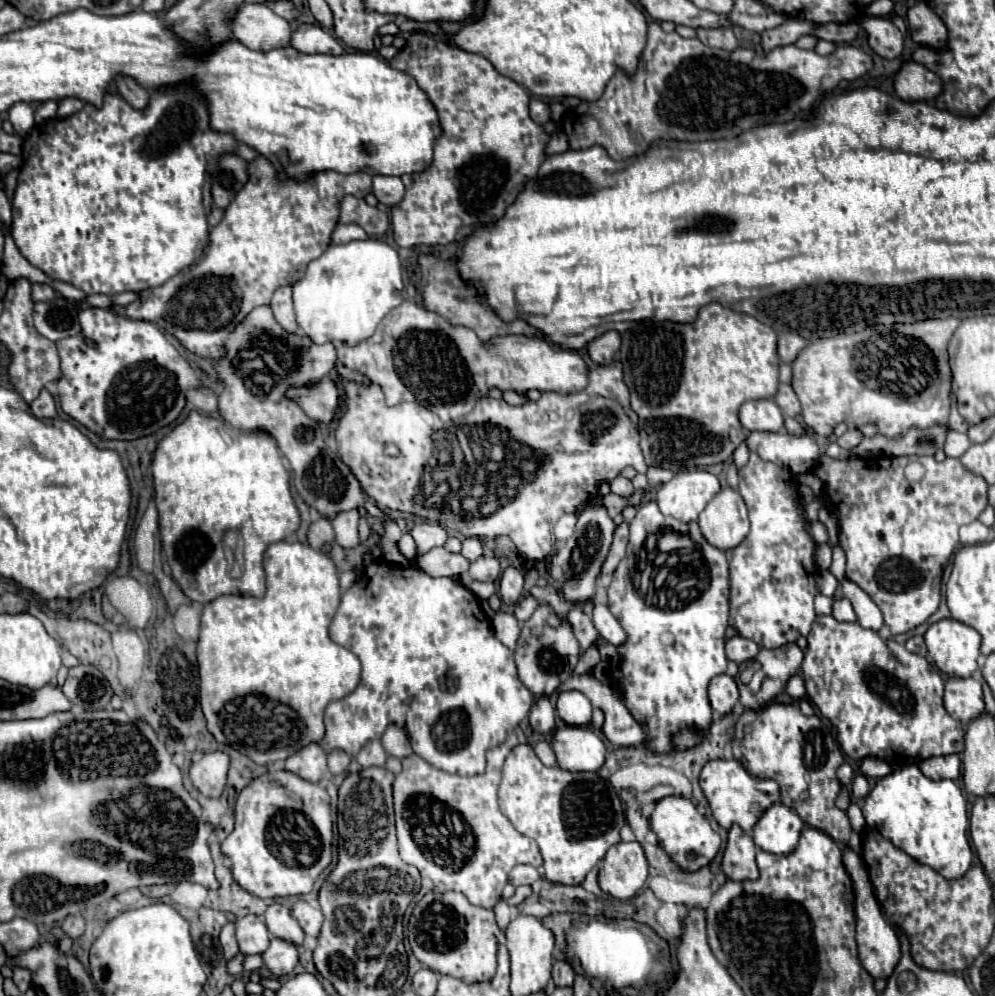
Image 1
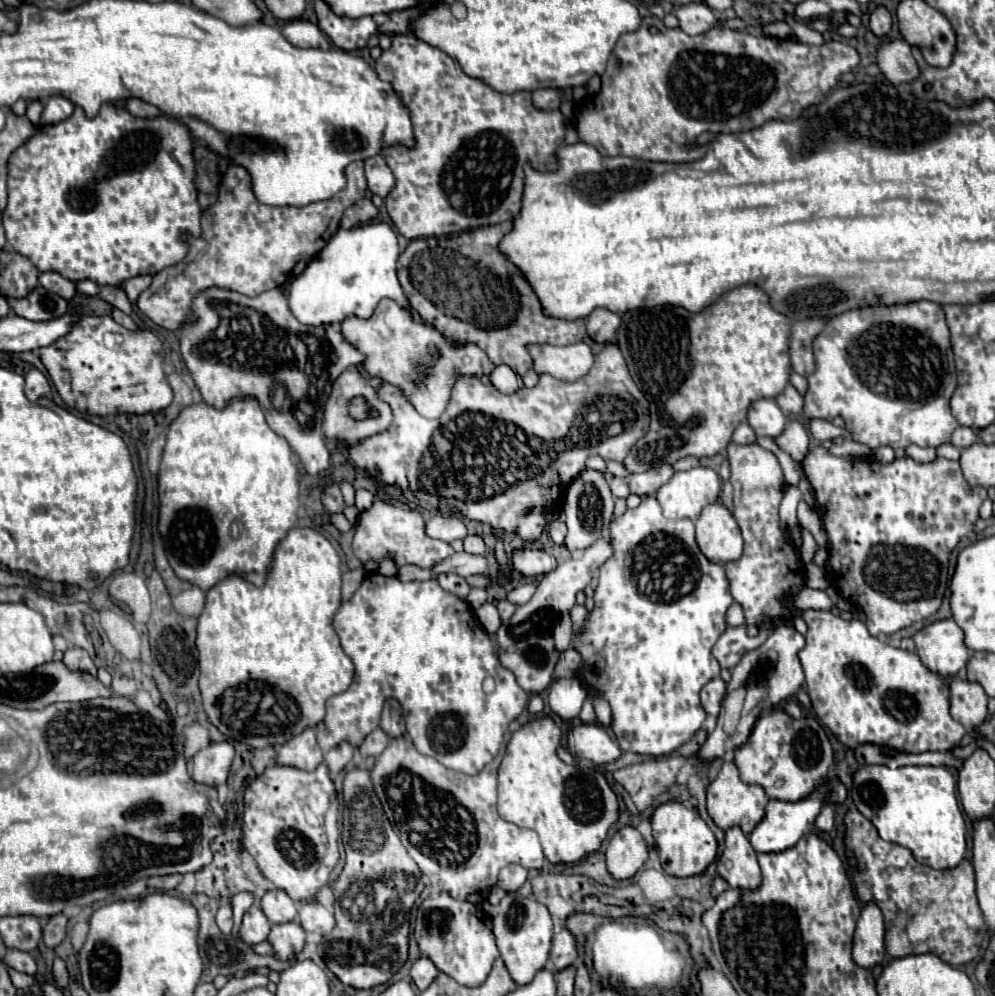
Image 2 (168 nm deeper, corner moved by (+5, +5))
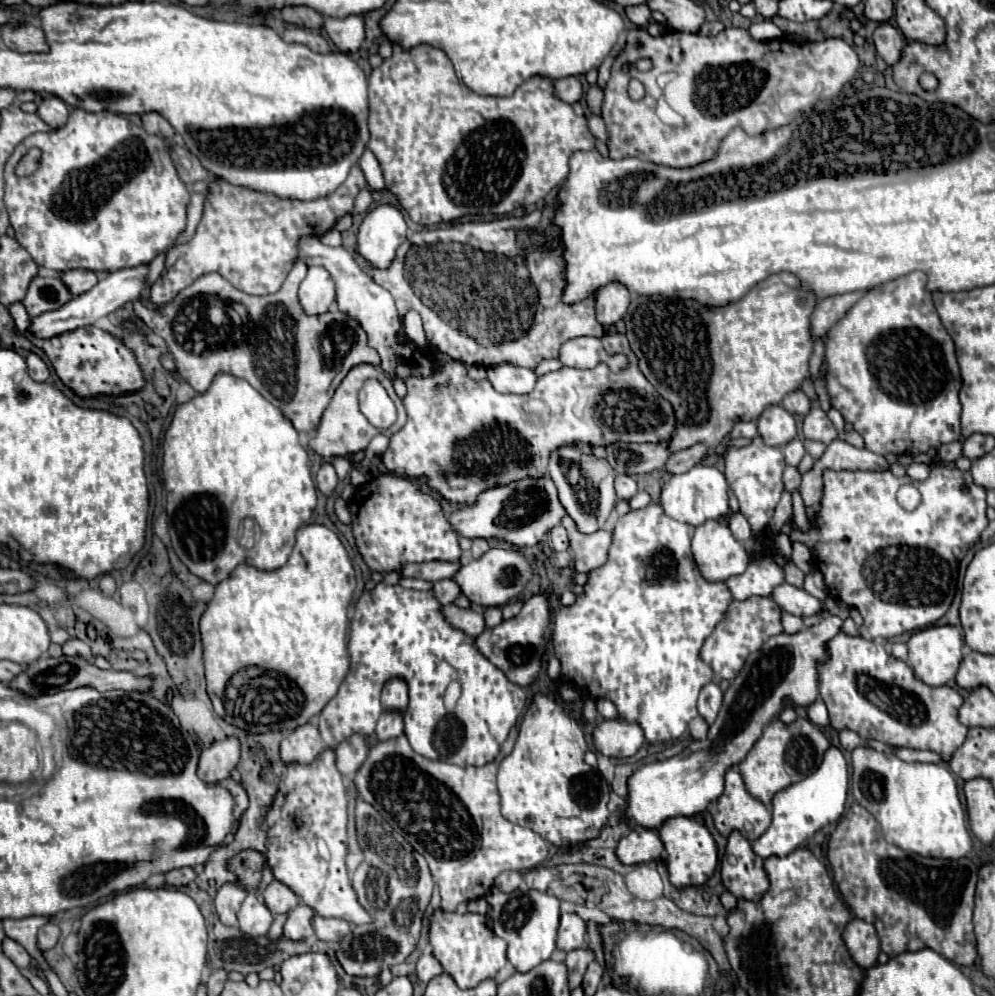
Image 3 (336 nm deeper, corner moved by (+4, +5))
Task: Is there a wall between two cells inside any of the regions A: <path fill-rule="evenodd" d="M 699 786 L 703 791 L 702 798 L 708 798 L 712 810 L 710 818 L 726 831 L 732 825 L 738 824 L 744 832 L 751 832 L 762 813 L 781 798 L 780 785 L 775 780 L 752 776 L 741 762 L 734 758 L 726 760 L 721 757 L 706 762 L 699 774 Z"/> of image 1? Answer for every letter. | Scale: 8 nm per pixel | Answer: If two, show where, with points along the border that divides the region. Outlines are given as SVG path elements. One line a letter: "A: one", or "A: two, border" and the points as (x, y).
A: one

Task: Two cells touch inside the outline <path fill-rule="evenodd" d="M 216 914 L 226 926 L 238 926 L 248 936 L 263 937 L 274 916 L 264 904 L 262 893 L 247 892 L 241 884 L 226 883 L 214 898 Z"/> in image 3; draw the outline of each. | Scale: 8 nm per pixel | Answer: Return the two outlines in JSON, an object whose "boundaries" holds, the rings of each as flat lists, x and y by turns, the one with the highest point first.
{"boundaries":[[[226,883,220,887,214,903,216,914,223,925,238,926,237,914,246,895,247,891,241,884]],[[247,892,237,914,239,929,253,938,267,936,273,920,274,916,264,904,262,893]]]}

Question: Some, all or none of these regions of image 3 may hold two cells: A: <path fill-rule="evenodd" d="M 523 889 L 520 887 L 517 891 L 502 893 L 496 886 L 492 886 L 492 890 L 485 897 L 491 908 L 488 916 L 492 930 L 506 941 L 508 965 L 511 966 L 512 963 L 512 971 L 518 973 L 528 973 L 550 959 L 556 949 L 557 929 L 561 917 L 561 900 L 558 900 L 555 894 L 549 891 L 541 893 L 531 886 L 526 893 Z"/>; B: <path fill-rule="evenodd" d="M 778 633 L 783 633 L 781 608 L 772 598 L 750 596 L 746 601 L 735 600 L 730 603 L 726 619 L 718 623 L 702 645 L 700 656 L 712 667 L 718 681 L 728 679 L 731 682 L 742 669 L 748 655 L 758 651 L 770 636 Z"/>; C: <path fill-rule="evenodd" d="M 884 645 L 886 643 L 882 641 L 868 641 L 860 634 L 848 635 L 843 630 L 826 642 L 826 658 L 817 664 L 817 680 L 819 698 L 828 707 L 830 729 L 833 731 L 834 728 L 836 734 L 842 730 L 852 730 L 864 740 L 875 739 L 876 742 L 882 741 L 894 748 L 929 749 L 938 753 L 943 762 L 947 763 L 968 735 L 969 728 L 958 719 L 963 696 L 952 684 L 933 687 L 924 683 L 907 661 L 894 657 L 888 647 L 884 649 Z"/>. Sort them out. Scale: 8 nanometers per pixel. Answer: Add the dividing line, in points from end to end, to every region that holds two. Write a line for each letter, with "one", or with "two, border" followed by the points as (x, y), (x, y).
A: one
B: one
C: one

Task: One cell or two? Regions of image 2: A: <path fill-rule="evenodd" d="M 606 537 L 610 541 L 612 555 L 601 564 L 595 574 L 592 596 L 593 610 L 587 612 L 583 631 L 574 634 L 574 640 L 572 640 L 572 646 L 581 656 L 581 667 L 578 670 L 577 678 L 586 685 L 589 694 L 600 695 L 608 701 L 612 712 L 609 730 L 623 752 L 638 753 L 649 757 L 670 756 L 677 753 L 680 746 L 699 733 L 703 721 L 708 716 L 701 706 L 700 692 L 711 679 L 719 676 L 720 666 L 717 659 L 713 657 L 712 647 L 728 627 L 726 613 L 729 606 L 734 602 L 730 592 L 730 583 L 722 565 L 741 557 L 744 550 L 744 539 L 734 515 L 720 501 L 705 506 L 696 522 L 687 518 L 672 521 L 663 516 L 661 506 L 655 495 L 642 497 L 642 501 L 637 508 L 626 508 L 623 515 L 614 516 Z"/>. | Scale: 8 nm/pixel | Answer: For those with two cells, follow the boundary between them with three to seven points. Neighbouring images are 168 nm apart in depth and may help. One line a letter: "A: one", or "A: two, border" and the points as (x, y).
A: two, border (694, 522), (694, 539), (699, 549), (712, 562), (718, 563), (721, 566)

